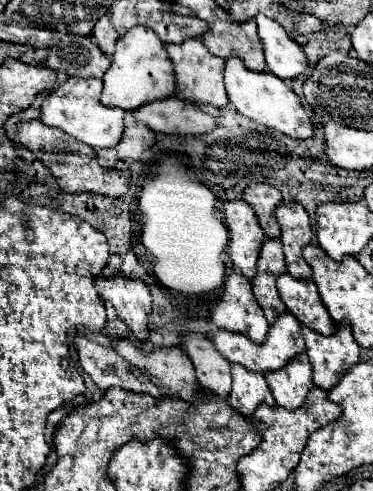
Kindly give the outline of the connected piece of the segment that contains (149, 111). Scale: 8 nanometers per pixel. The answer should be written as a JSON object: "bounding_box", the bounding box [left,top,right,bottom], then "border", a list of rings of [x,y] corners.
{"bounding_box":[130,97,216,135],"border":[[[178,97],[152,101],[144,107],[138,107],[138,111],[130,111],[130,115],[152,131],[168,135],[200,135],[212,131],[216,125],[216,119],[212,115]]]}

